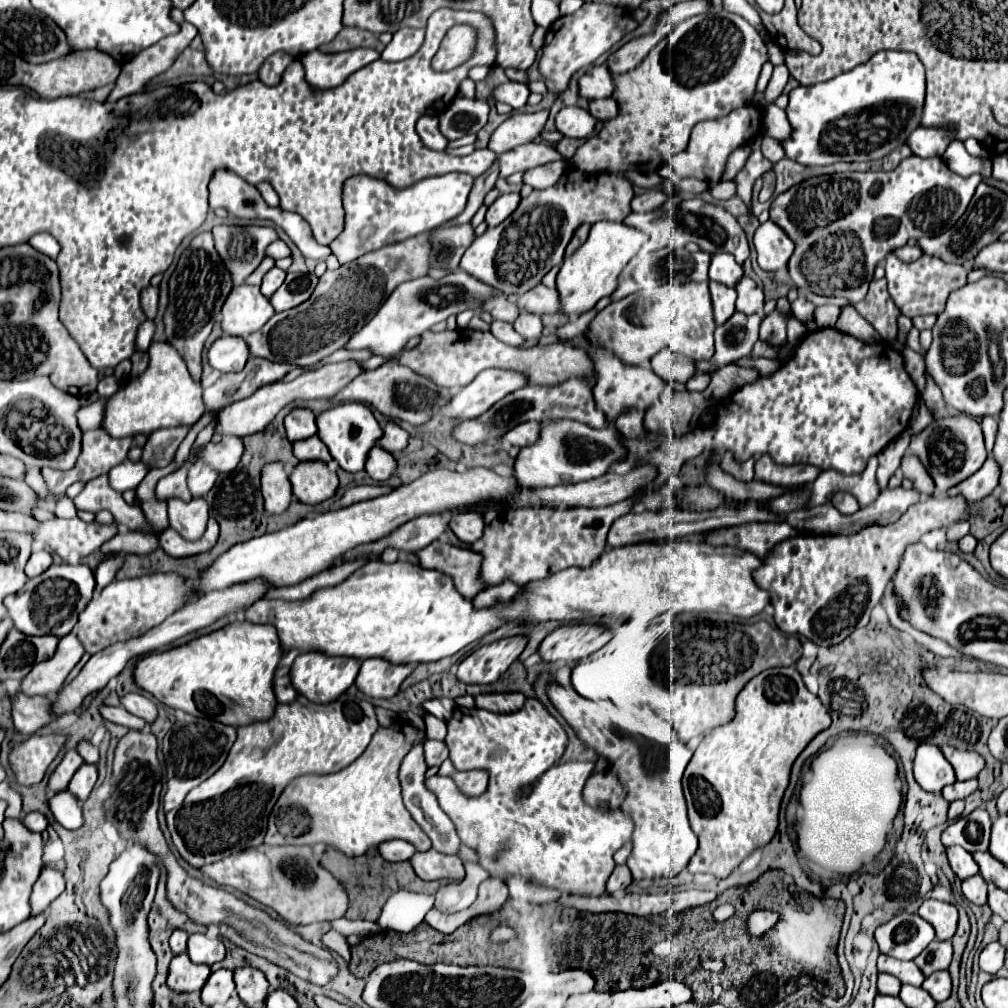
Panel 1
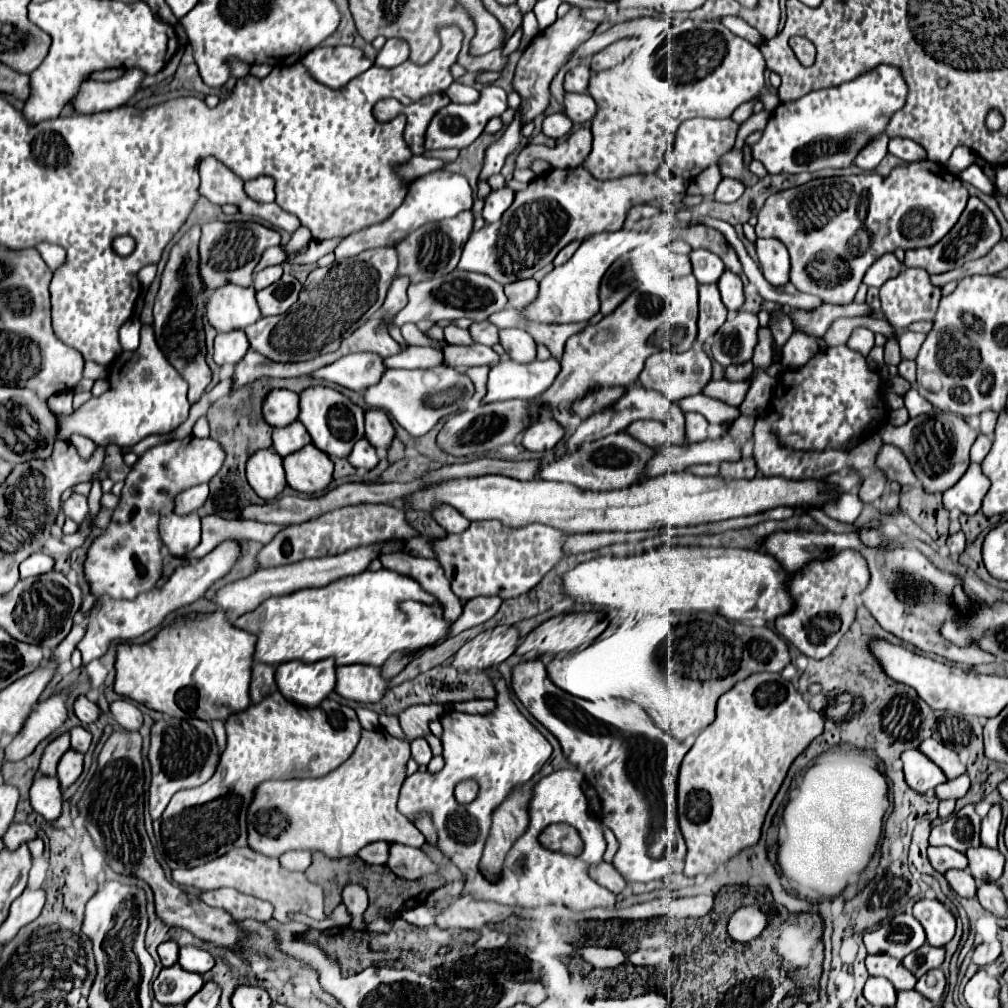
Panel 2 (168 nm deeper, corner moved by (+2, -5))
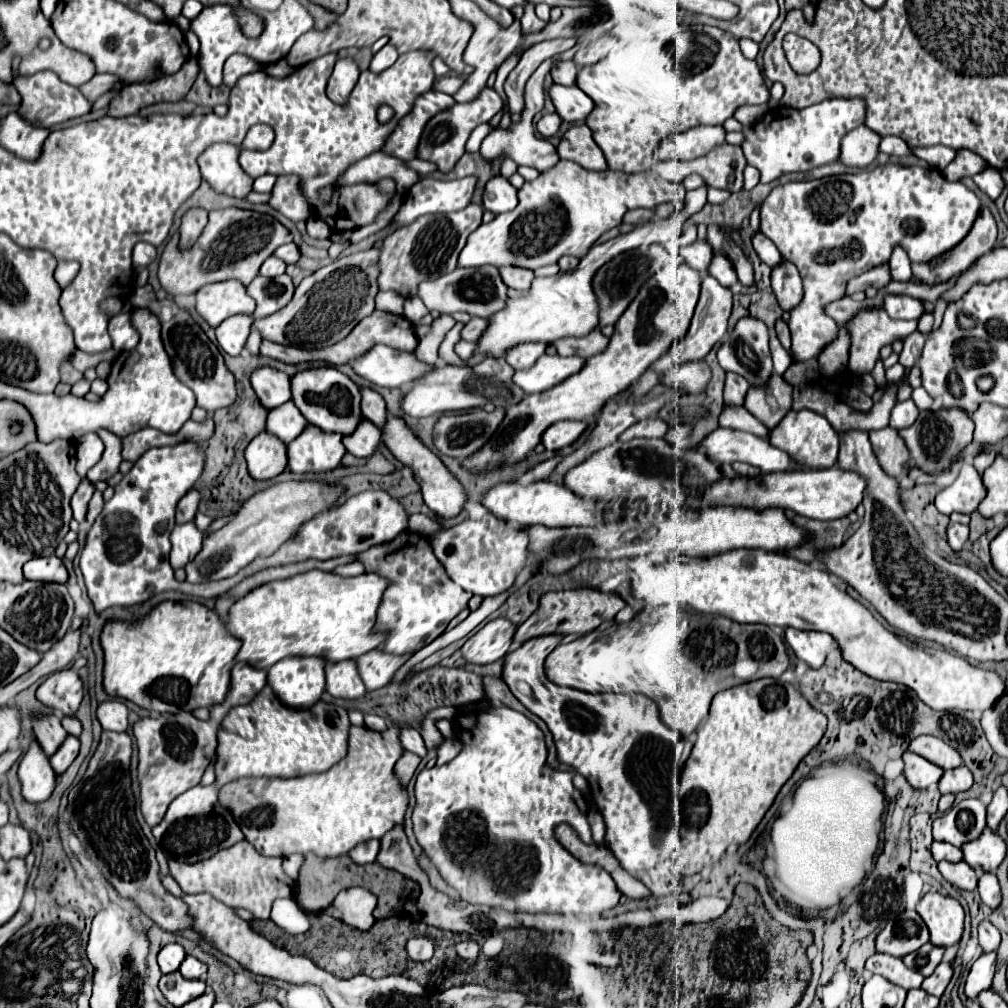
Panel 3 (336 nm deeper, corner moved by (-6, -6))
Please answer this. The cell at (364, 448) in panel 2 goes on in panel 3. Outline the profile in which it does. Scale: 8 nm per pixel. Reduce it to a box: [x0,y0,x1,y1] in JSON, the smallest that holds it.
[344,418,380,458]

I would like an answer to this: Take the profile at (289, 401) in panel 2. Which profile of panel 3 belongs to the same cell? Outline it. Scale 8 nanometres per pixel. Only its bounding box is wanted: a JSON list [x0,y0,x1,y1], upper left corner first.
[250,366,290,410]

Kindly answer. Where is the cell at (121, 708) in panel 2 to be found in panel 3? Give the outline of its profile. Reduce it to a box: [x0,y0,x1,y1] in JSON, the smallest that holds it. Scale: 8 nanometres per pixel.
[96,700,128,732]

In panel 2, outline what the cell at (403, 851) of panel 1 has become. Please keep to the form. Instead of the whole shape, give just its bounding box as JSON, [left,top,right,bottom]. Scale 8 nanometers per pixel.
[358,843,390,865]

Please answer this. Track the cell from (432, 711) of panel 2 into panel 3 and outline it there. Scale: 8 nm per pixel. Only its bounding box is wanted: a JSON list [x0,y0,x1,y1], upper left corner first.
[218,724,408,858]

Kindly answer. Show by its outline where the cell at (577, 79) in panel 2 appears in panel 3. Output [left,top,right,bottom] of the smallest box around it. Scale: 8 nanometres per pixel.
[550,60,578,86]

